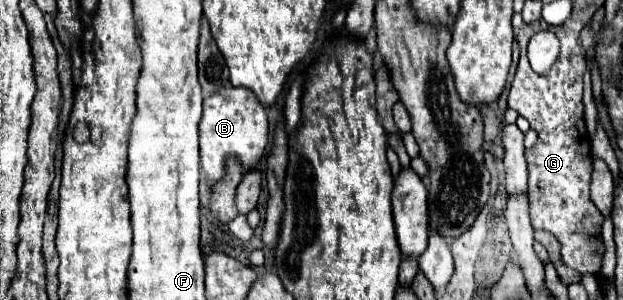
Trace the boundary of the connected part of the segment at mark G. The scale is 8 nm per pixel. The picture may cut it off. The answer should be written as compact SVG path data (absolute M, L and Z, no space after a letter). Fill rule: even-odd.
M543 19L529 23L519 31L517 41L521 47L521 59L519 59L515 81L509 91L509 107L515 109L521 117L525 117L531 123L531 129L537 131L535 147L531 147L531 151L525 151L527 167L529 167L529 215L531 215L533 229L551 231L559 239L561 257L567 267L579 271L579 273L597 275L597 271L601 269L601 253L605 247L603 247L603 243L599 243L599 241L595 243L595 239L593 239L593 233L601 231L603 215L599 213L599 209L593 205L593 201L589 197L591 145L589 145L589 135L587 135L587 127L585 127L585 119L583 119L583 75L587 69L587 59L583 55L581 45L577 43L577 39L567 39L567 35L563 35L563 33L569 33L569 31L555 29L555 27L547 25ZM537 29L553 29L563 39L559 61L553 65L549 75L535 75L535 71L529 67L529 61L527 61L527 41Z

